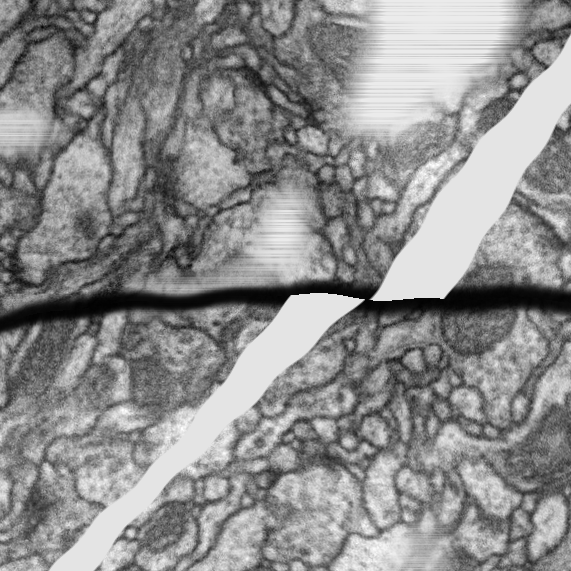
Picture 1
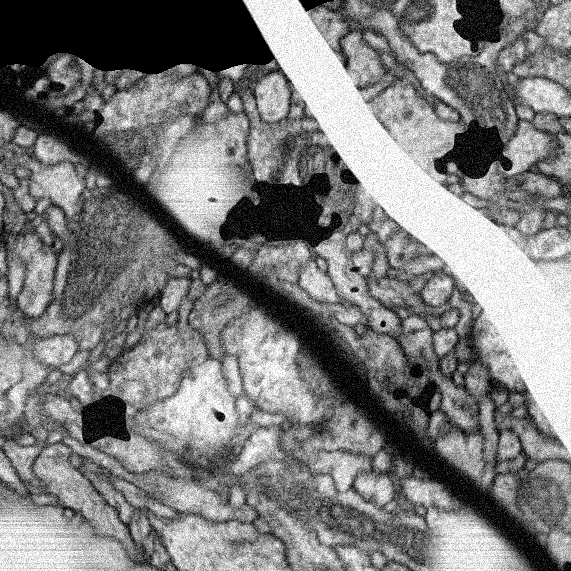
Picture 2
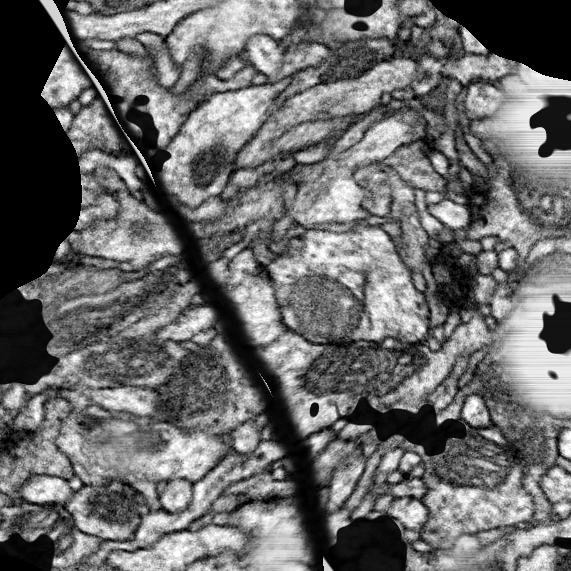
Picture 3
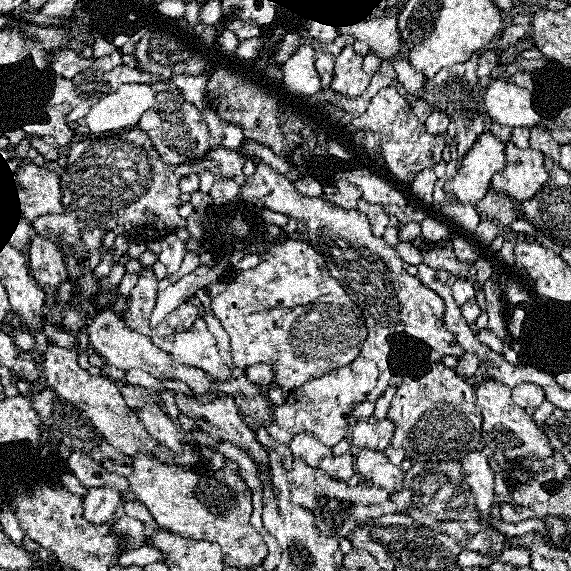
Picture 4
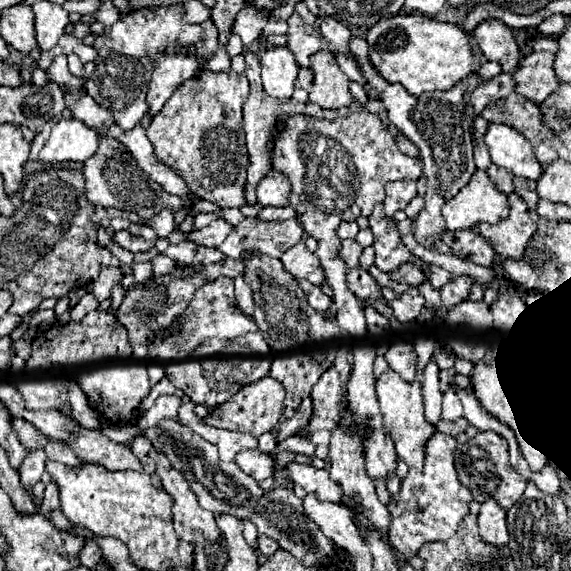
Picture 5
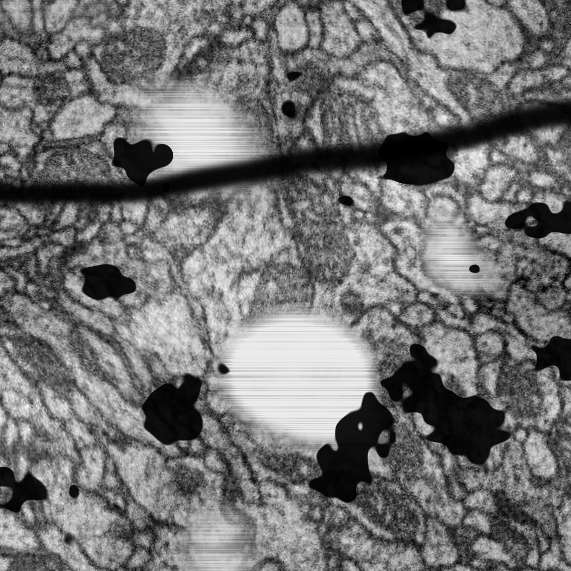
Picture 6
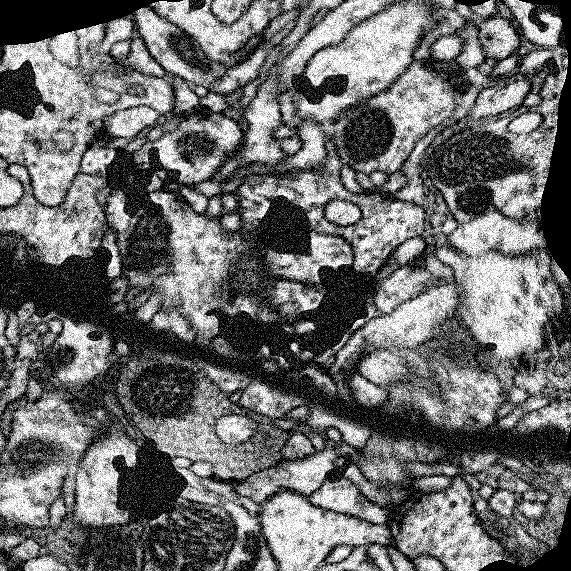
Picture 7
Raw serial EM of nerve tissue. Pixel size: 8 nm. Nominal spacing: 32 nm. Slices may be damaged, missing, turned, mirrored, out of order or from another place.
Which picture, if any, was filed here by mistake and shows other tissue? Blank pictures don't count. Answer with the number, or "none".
7

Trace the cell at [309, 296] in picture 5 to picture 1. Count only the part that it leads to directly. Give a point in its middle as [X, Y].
[365, 338]

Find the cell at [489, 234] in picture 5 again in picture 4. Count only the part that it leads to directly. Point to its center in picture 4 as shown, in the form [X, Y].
[523, 175]

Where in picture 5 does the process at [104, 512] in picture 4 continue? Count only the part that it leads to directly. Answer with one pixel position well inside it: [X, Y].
[31, 470]

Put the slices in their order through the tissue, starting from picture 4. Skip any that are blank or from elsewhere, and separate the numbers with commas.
4, 3, 6, 1, 2, 5

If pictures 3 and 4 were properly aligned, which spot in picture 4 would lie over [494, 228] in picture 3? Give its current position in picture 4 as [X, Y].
[169, 210]

